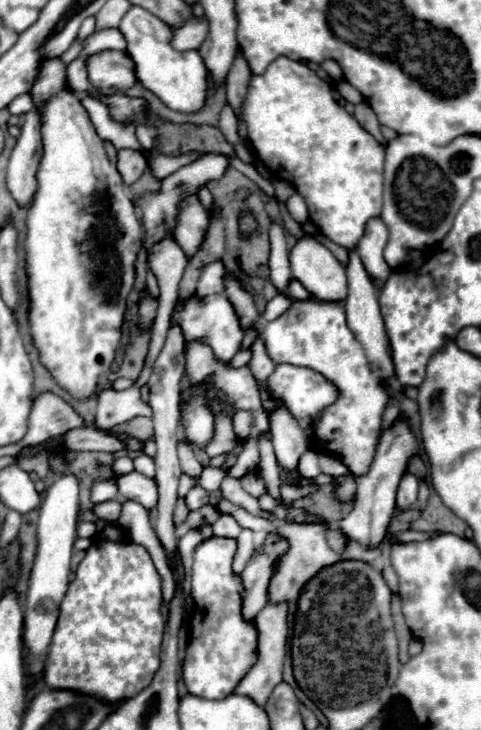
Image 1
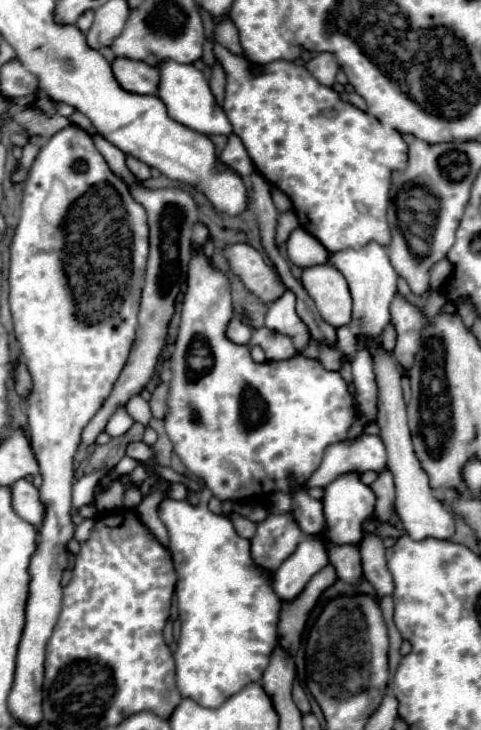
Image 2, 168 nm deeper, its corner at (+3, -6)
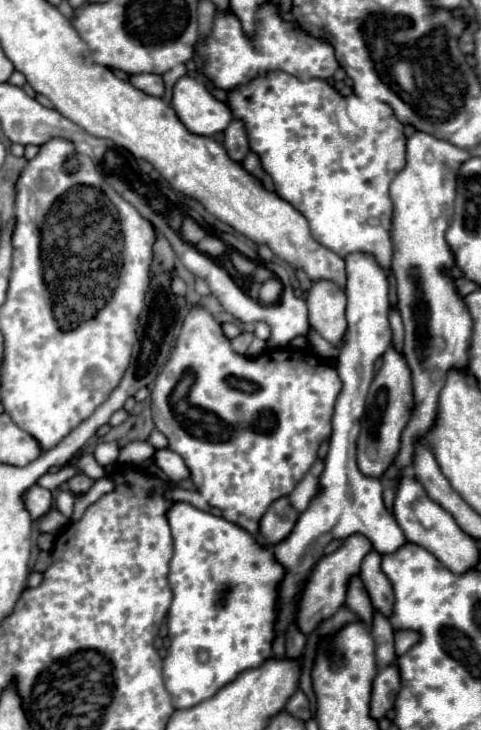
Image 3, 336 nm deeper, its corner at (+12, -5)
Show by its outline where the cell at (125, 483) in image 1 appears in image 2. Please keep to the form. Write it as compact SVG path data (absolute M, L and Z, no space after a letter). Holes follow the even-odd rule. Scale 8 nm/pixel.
M207 488L201 492L199 506L191 506L187 500L177 502L165 498L157 512L169 530L169 550L177 572L177 606L181 618L179 646L173 654L177 666L177 688L183 698L191 698L205 708L219 708L245 686L261 682L277 644L277 616L281 602L271 588L271 576L253 564L249 540L237 536L227 516L213 514L207 508L209 498L211 492Z

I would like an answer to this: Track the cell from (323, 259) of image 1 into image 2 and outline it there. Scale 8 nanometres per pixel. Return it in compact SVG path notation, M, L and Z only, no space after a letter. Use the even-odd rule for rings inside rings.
M317 264L303 268L301 282L325 322L333 328L351 322L351 296L341 272L329 264Z

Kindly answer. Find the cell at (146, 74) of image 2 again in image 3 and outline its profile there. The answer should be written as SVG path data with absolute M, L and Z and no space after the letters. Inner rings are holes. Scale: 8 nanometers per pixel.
M134 75L134 77L130 77L130 83L136 89L140 89L148 95L154 95L154 97L164 95L164 89L166 89L160 75Z

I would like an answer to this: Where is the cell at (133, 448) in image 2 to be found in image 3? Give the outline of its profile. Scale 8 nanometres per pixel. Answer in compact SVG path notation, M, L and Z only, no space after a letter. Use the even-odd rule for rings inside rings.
M160 449L160 451L156 451L154 463L156 463L156 465L170 477L170 481L174 481L174 483L190 477L190 471L188 471L184 459L182 459L178 453L170 451L170 449Z

